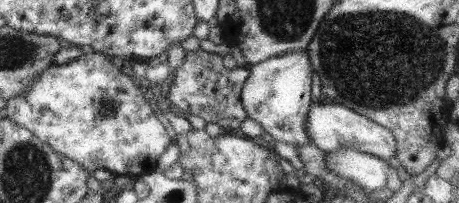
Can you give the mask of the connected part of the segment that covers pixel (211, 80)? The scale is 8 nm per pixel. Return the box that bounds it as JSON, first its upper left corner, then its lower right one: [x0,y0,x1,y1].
[166,50,249,132]

